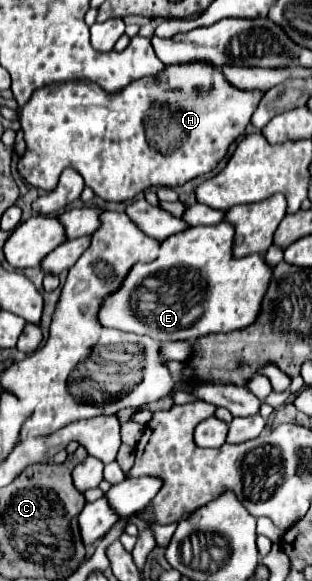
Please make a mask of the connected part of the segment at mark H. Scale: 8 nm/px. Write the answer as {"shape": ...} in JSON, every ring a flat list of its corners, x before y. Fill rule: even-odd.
{"shape":[[192,63,192,65,174,65,174,67,168,67,162,77,144,77,144,79,138,79,130,85,126,85,126,91,116,91,116,93,108,93,108,91,102,91,102,87,98,87,98,83,92,83,88,79,80,79,80,81,66,81,66,83,54,83,54,85,46,85,46,87,40,87,38,91,34,91,34,95,30,97,30,103,26,103,24,107,18,107,18,121,22,125,24,132,24,140,26,142,26,153,24,157,20,159,18,163,18,173,26,179,26,183,30,183,32,187,36,189,44,189,44,191,52,191,56,185,58,185,58,177,62,173,64,167,72,167,76,169,86,185,102,199,106,201,132,201,134,197,138,197,144,189,150,189,150,187,176,187,176,185,184,185,188,179,196,177,196,175,202,175,202,173,208,173,212,171,220,159,226,155,228,147,236,141,238,135,244,133,246,125,250,123,250,117,254,113,254,103,258,107,260,103,260,97,262,93,260,91,240,91,240,89,234,89,232,85,226,83,224,75,216,69,216,67,210,67,210,65,204,65,204,63],[146,119,148,123,148,141,146,143,146,129,142,133,142,121]]}

